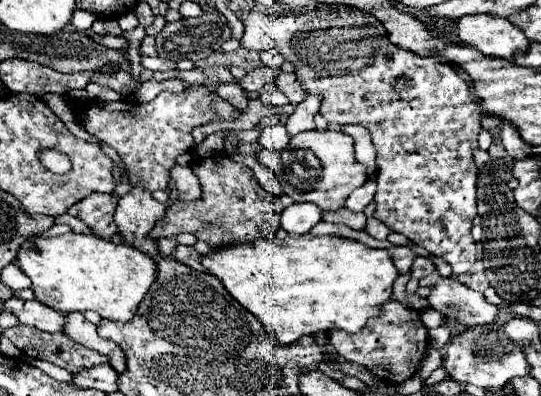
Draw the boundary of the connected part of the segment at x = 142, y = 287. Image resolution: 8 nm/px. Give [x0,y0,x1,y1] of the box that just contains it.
[19,233,155,321]

